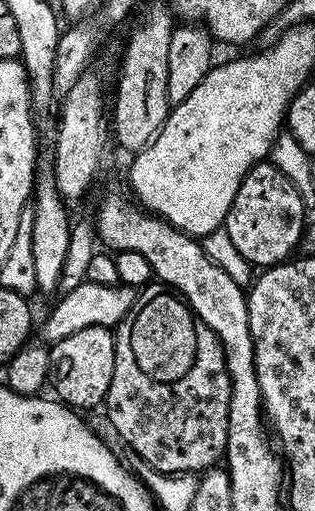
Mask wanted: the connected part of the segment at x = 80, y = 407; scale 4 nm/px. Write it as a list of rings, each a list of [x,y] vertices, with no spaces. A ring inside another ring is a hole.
[[[107,326],[82,328],[62,340],[51,343],[49,349],[48,377],[50,386],[56,389],[55,397],[77,411],[92,410],[108,396],[110,380],[114,376],[116,340]]]

